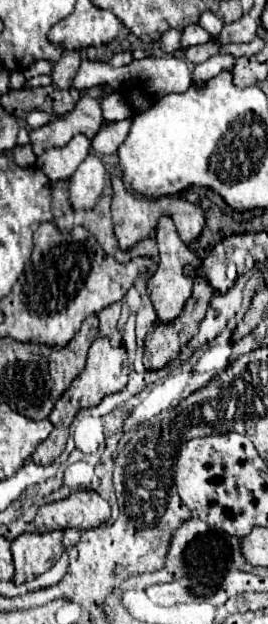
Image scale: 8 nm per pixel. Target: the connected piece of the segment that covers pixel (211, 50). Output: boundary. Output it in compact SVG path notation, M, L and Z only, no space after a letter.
M213 41L213 43L205 43L205 45L195 45L195 47L189 47L189 49L185 49L185 57L189 59L189 61L193 61L193 63L203 63L211 57L211 55L215 55L219 51L219 45Z

